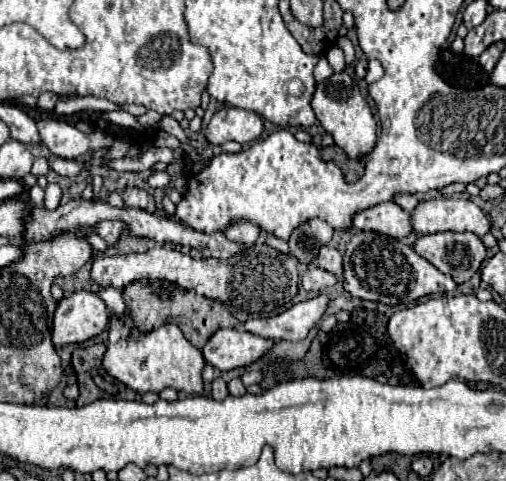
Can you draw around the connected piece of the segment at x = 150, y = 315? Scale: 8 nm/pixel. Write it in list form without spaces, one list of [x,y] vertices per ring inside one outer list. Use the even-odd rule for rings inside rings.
[[[136,280],[124,288],[124,302],[130,310],[134,324],[142,332],[150,332],[164,324],[178,324],[182,334],[188,342],[192,342],[196,348],[202,348],[206,340],[220,328],[234,328],[238,326],[238,320],[228,312],[228,308],[222,302],[198,296],[194,290],[182,290],[180,286],[174,286],[172,282],[142,282]]]

